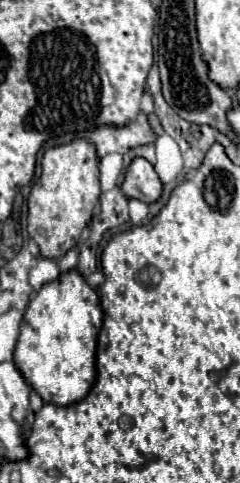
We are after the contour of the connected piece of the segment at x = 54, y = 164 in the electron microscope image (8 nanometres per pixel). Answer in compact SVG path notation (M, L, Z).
M73 141L69 145L45 151L41 165L43 173L33 185L27 199L27 231L29 237L37 243L41 257L61 261L65 253L79 243L87 221L97 207L101 195L99 159L95 155L95 149L87 141Z

